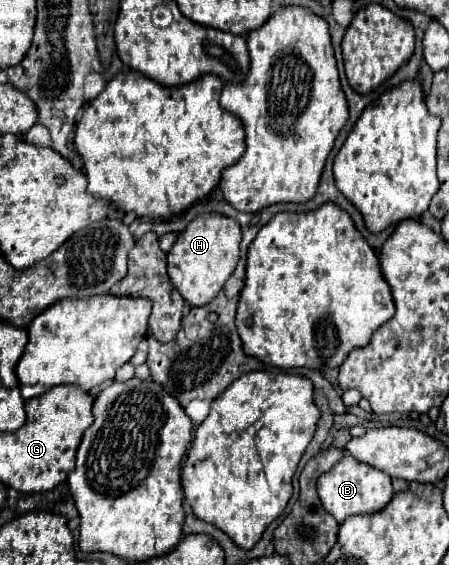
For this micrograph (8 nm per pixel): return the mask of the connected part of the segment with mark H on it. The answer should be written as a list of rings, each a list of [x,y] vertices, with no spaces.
[[[197,215],[177,237],[175,245],[167,255],[169,277],[177,291],[191,307],[209,303],[225,285],[225,281],[235,271],[239,261],[239,243],[241,243],[241,225],[227,215]]]

